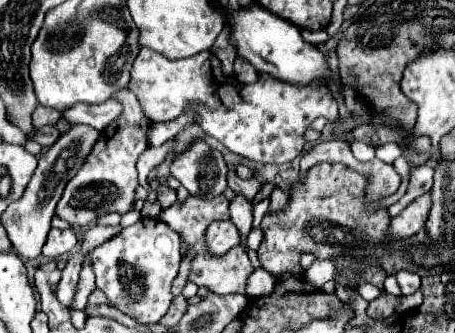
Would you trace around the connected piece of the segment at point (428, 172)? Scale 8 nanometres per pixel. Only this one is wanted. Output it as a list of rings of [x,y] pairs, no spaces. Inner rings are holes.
[[[426,164],[426,166],[420,166],[420,168],[414,168],[412,174],[410,174],[410,184],[408,184],[408,190],[406,194],[390,206],[390,216],[398,216],[410,202],[414,202],[418,196],[422,196],[425,192],[431,190],[434,182],[434,168],[432,164]]]

